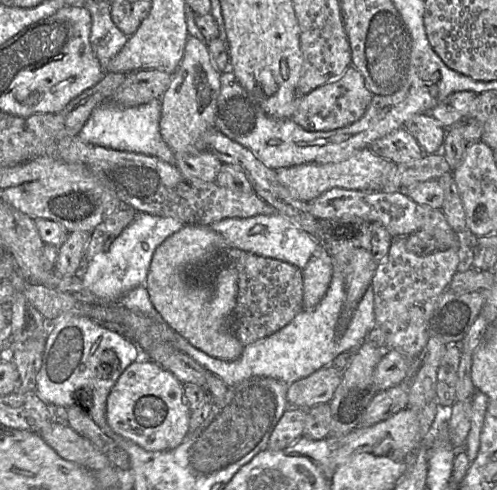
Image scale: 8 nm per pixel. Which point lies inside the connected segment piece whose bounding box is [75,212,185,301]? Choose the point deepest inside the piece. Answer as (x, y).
(124, 265)

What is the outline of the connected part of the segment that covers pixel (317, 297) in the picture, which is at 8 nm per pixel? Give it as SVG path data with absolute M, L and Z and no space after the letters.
M321 244L307 265L301 270L303 276L303 309L313 309L325 296L332 278L332 260Z

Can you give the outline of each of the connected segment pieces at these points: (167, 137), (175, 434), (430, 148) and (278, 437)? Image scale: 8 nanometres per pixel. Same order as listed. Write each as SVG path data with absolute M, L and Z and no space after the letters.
M188 36L184 56L161 99L160 133L173 153L204 150L202 136L214 127L221 73L212 63L207 43Z
M151 359L130 364L107 398L110 428L146 451L167 451L181 444L188 433L190 415L183 383Z
M419 113L405 121L404 127L417 140L425 154L442 150L447 129L429 113Z
M289 407L273 429L267 448L281 450L299 439L303 434L306 414L307 409Z

